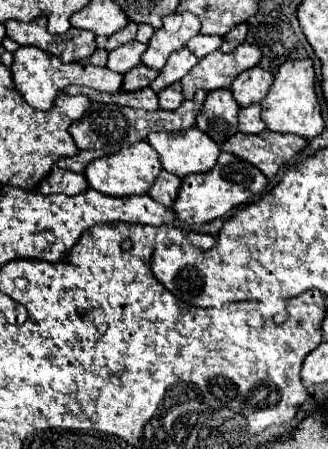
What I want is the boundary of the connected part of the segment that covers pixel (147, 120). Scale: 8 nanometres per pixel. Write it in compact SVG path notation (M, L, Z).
M205 91L195 93L191 101L183 101L179 109L175 111L141 111L141 109L131 109L131 107L119 107L113 103L97 103L93 101L87 109L87 113L71 123L69 133L79 149L101 149L105 153L117 153L123 147L129 147L137 141L145 141L147 133L153 131L183 131L195 125L195 117L201 109L201 103L205 101Z

